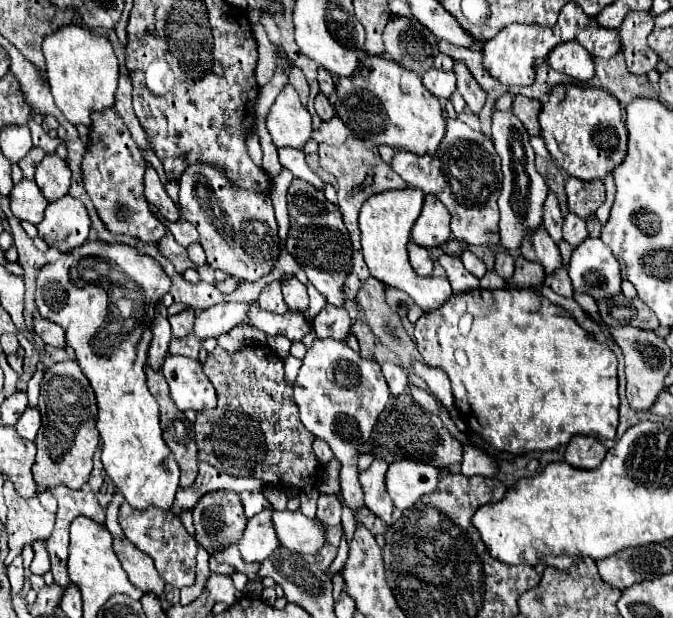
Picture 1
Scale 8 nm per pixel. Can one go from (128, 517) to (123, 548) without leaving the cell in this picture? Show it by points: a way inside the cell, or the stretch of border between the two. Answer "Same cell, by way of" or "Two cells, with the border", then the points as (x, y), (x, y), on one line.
Two cells, with the border (124, 537), (127, 537), (141, 552), (152, 558), (159, 576), (166, 582), (167, 587)

